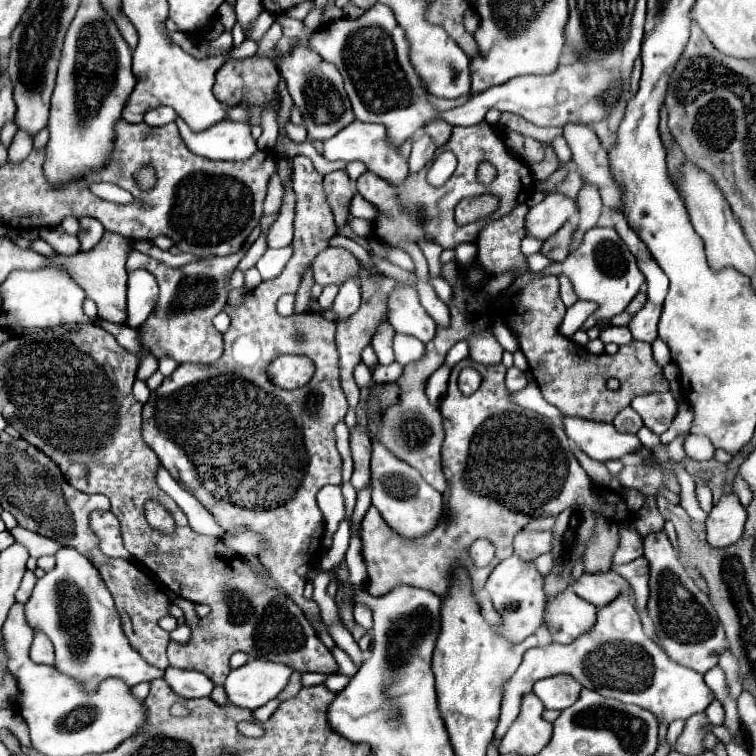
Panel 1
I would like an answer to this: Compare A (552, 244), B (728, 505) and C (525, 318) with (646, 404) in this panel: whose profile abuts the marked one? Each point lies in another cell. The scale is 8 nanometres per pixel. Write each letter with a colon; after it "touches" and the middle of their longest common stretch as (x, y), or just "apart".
A: apart
B: apart
C: touches (647, 393)

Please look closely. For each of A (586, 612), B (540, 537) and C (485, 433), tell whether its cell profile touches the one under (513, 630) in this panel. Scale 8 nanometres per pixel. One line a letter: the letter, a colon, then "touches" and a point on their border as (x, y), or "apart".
A: touches (543, 613)
B: touches (522, 557)
C: touches (496, 565)

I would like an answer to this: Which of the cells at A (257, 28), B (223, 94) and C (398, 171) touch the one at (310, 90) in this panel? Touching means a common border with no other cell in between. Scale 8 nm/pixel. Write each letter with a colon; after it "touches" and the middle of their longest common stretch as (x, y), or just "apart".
A: apart
B: touches (276, 67)
C: touches (340, 130)

